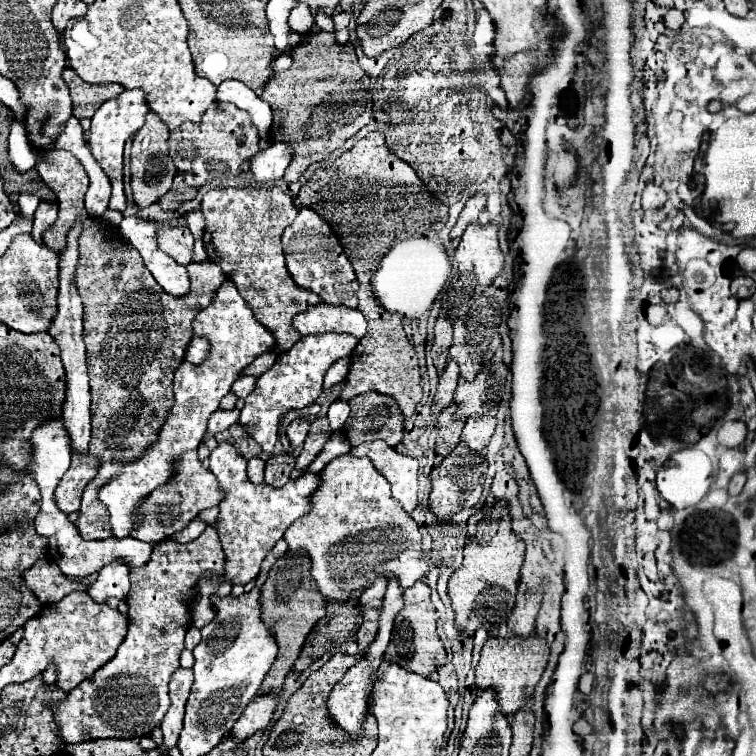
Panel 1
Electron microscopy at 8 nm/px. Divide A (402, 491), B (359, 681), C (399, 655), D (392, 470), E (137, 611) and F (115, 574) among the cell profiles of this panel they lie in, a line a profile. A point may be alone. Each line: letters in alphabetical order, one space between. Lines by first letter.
A D
B
C
E
F

